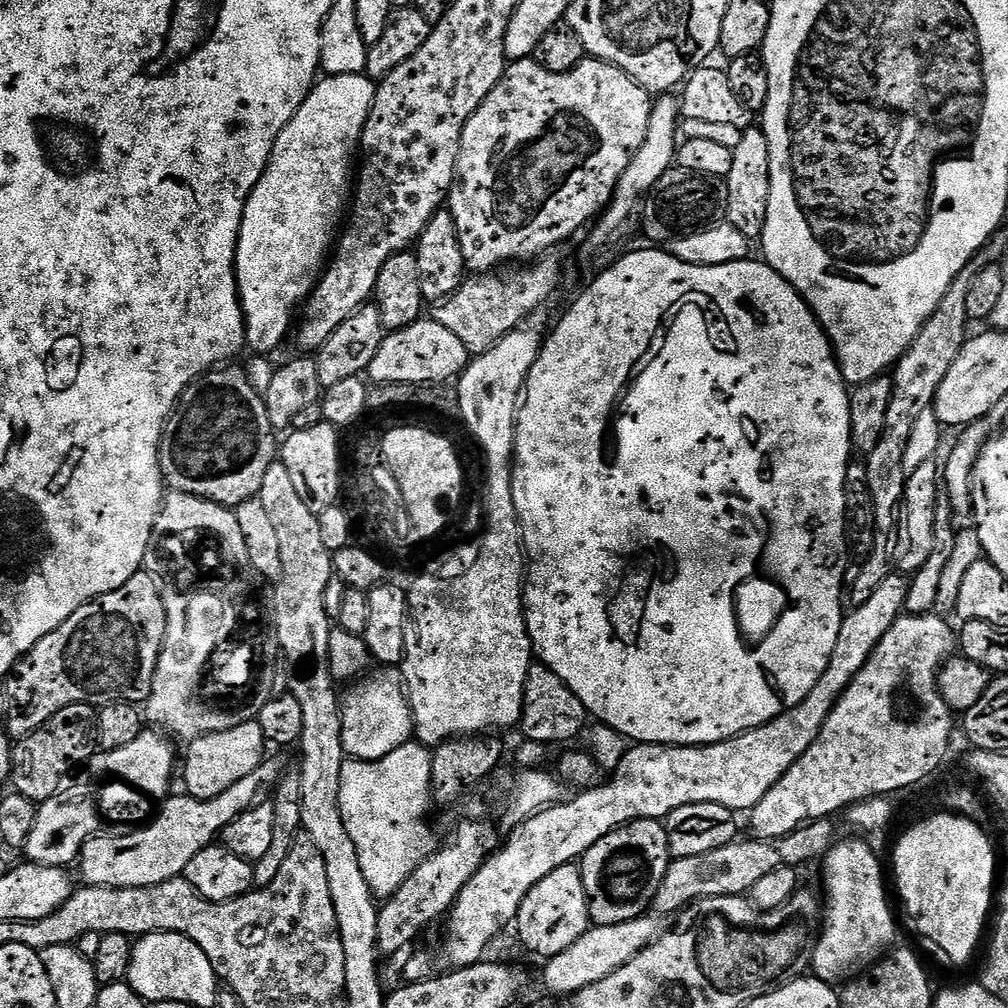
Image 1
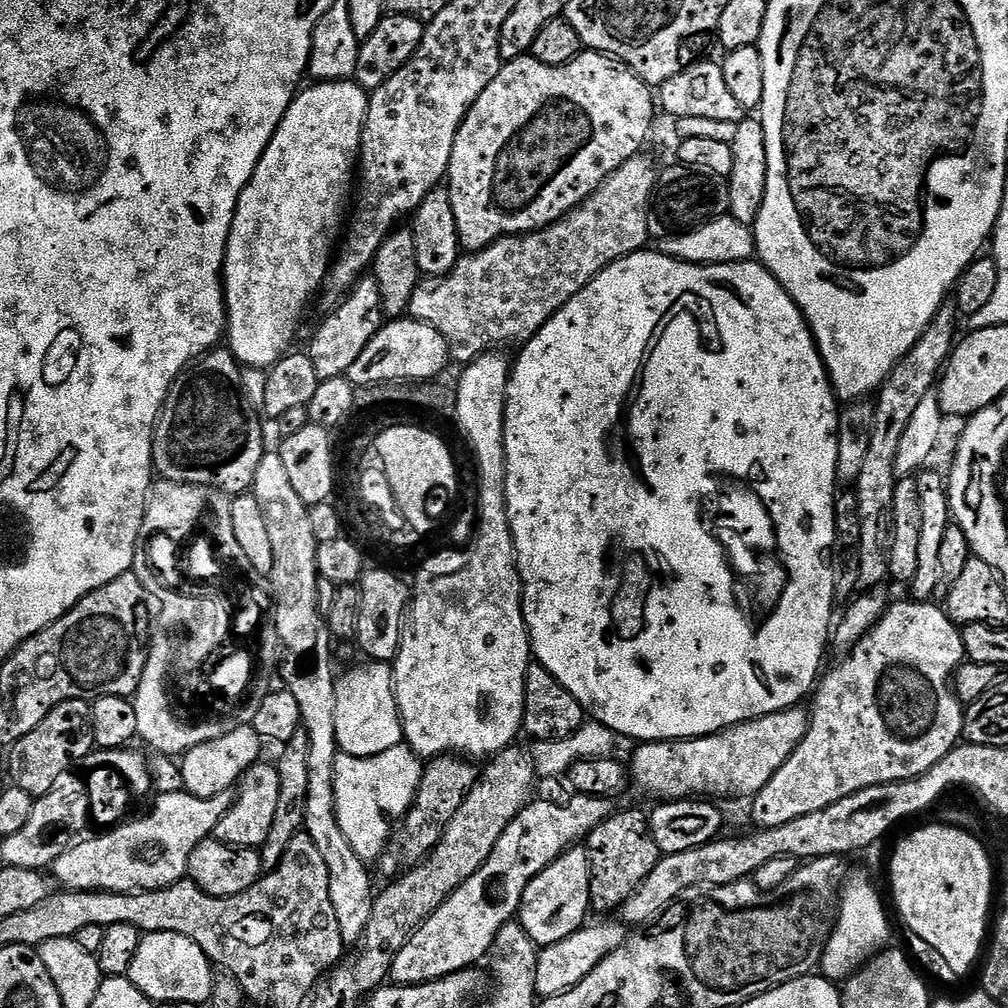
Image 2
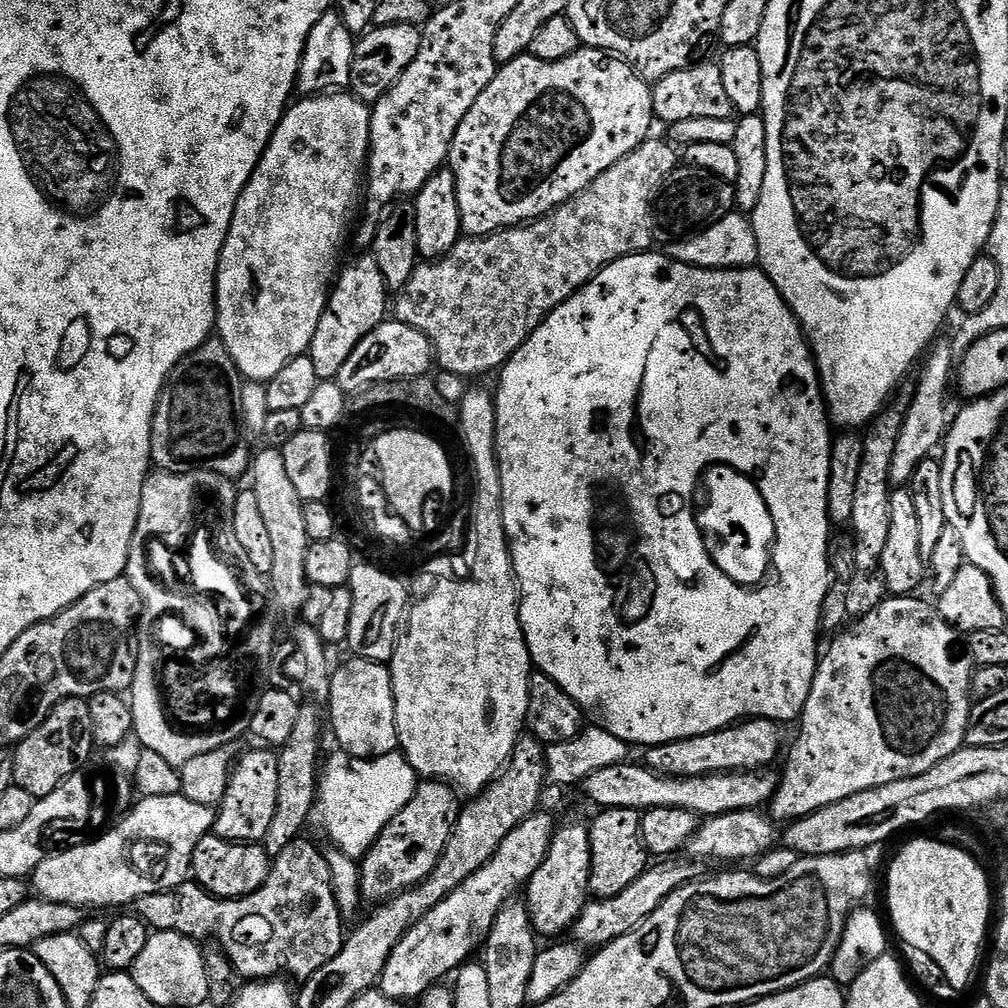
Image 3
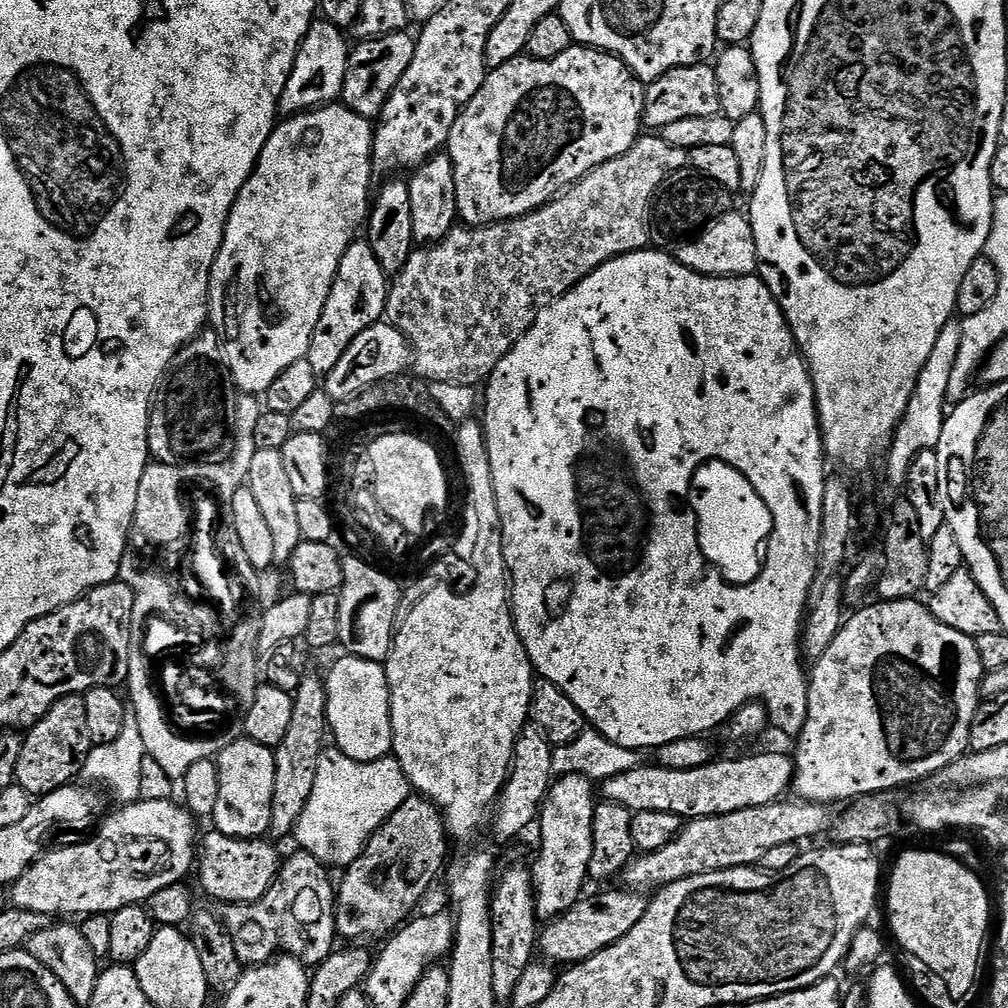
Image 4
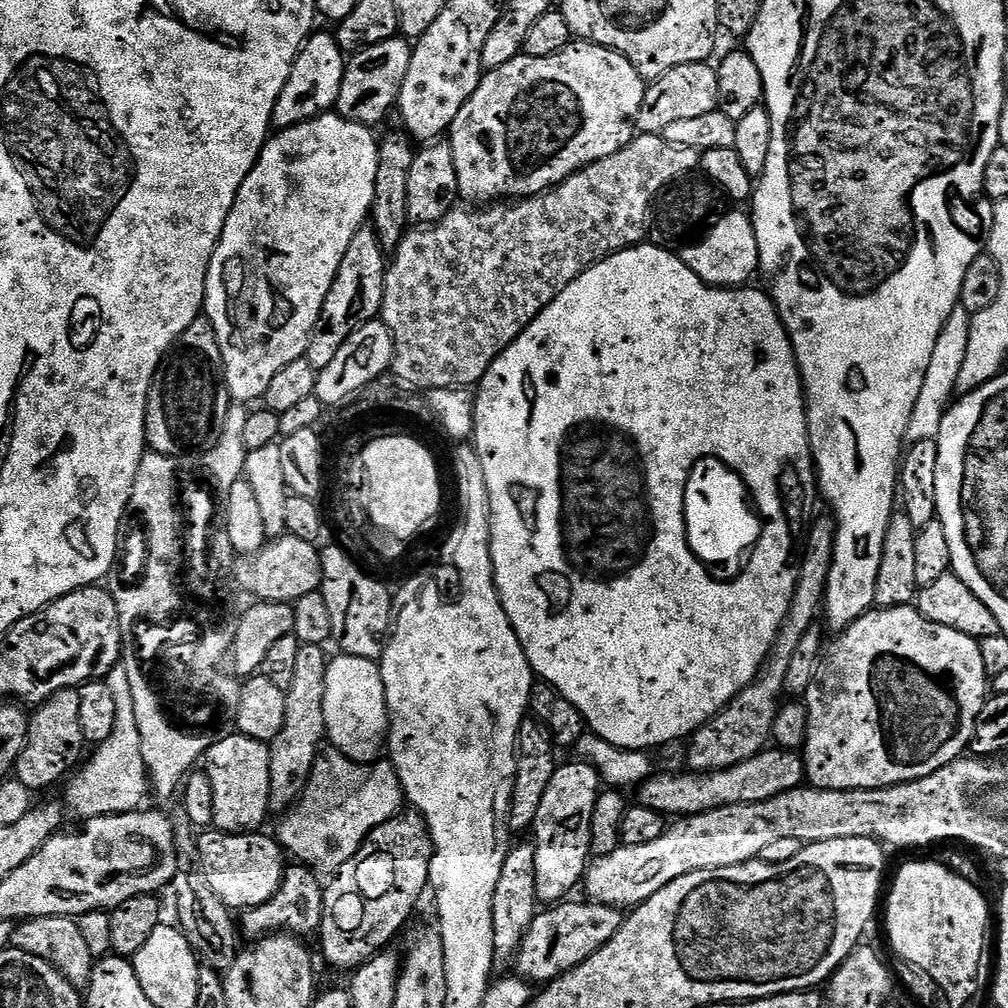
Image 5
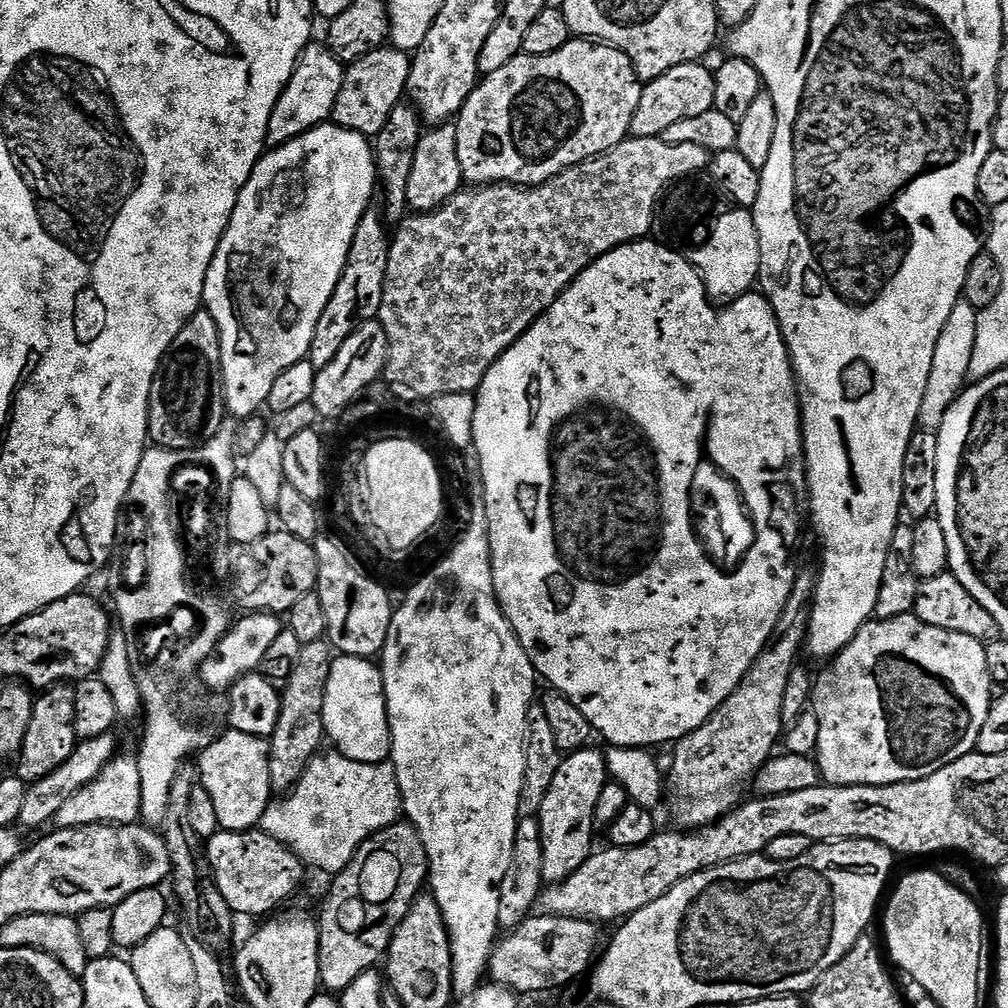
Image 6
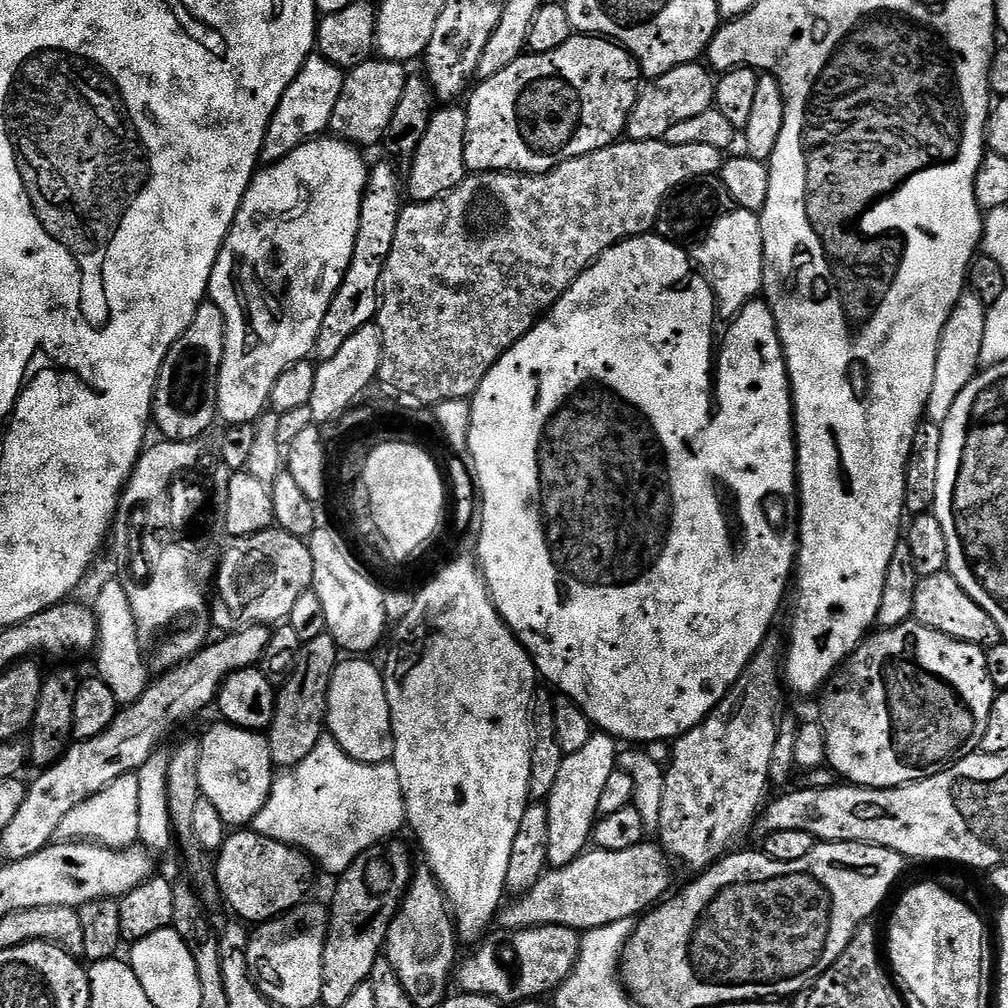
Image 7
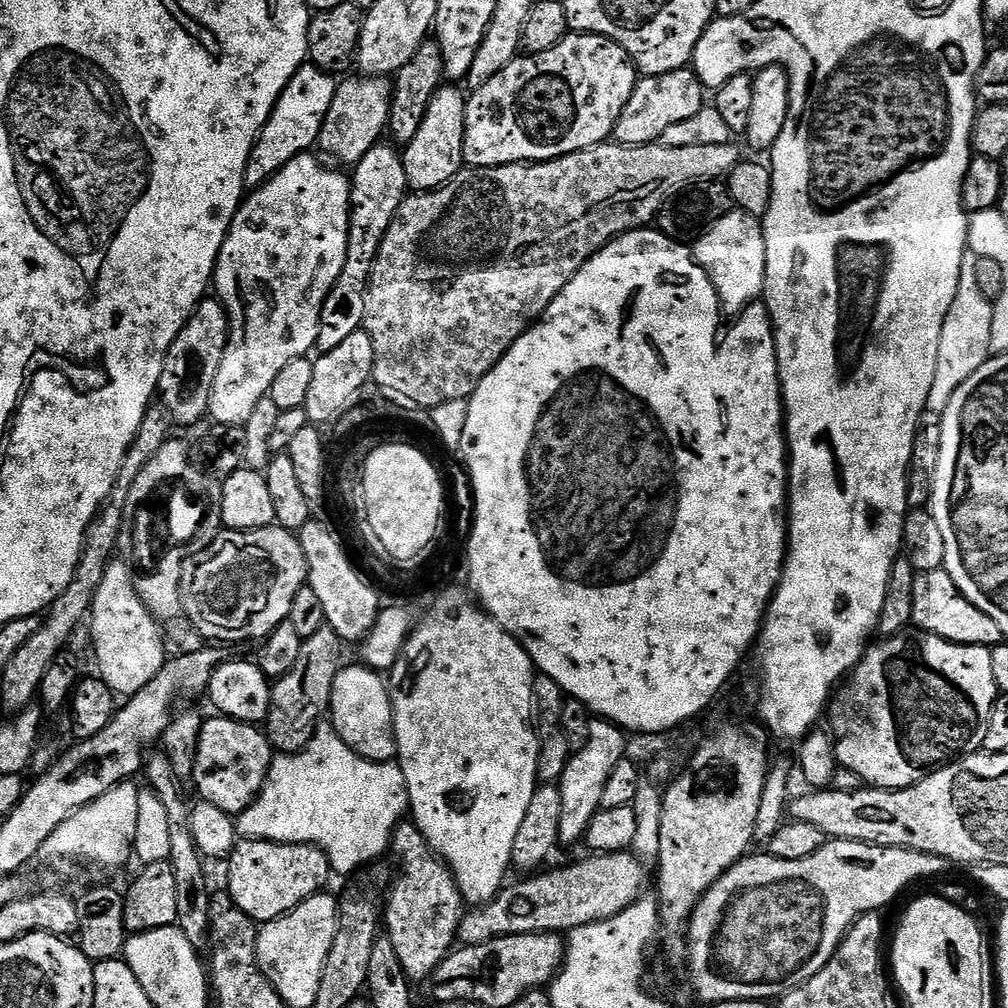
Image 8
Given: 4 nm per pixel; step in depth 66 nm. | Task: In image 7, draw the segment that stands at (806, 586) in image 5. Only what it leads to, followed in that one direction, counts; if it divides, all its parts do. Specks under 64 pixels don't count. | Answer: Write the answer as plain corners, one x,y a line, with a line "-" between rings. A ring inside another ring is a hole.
769,632
746,670
742,670
715,710
698,727
691,728
671,745
672,761
664,768
658,843
673,861
681,860
688,868
712,867
733,847
731,844
751,822
753,825
765,807
764,795
770,792
770,770
776,756
776,715
780,712
780,684
782,688
782,665
786,655
785,637
781,633
779,636
778,632

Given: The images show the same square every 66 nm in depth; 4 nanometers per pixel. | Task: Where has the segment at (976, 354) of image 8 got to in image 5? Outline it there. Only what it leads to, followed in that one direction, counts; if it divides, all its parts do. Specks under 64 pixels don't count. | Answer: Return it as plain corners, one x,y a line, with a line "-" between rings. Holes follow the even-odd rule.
957,306
950,314
946,326
942,326
942,334
938,334
938,342
934,342
934,354
930,357
930,367
926,370
926,378
922,378
922,390
918,393
918,402
914,402
914,414
910,414
908,427
909,445
923,440
935,440
940,435
942,418
948,413
956,396
958,373
962,371
962,362
966,358
966,346
970,343
971,315
965,308

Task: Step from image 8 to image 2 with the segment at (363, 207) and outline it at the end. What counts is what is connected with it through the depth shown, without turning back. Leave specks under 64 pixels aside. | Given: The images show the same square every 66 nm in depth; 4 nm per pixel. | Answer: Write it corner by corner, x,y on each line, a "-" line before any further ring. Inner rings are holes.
361,278
356,281
351,292
341,299
340,303
331,309
332,313
321,324
312,340
312,345
306,348
308,356
314,362
314,370
318,370
320,381
347,376
350,366
358,362
366,346
378,334
385,323
384,309
380,307
380,291
375,279

